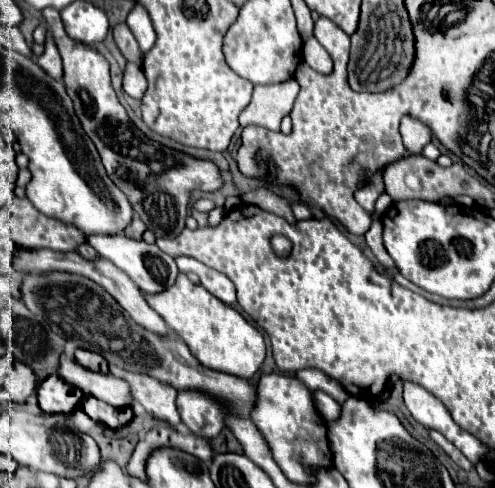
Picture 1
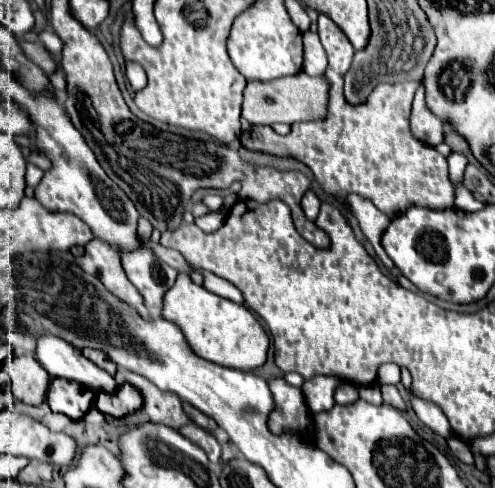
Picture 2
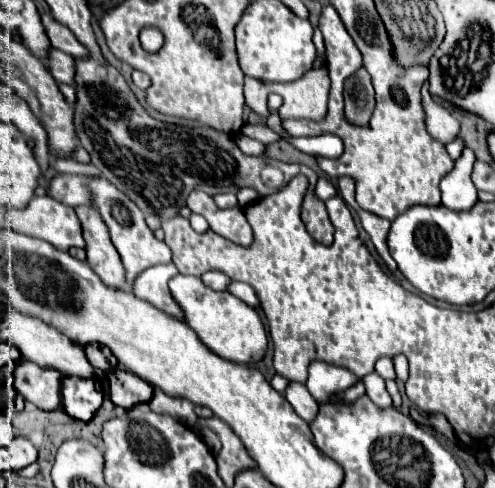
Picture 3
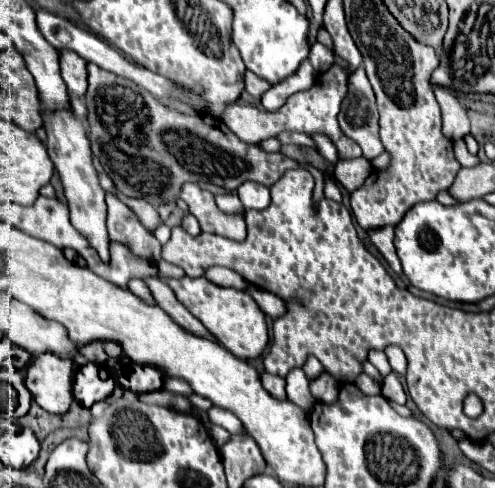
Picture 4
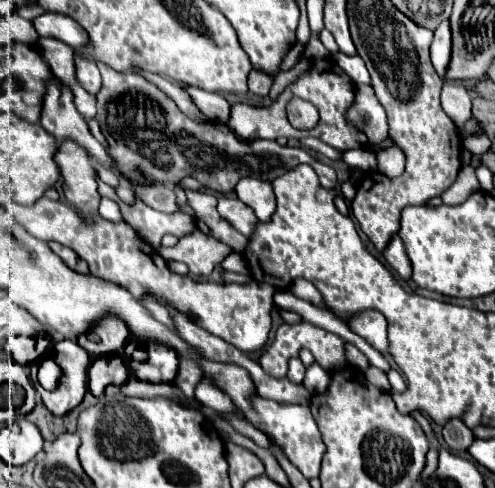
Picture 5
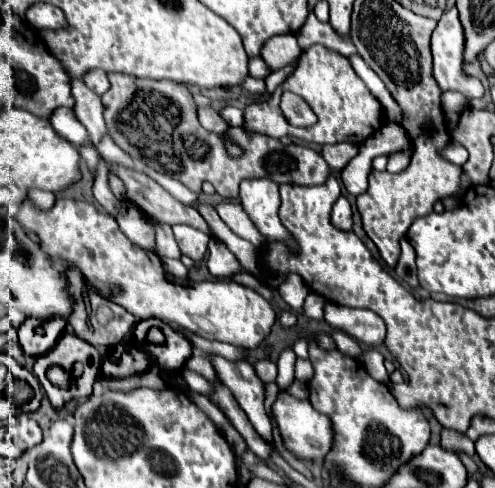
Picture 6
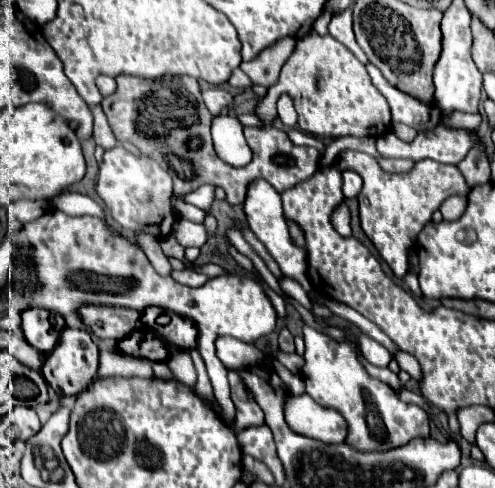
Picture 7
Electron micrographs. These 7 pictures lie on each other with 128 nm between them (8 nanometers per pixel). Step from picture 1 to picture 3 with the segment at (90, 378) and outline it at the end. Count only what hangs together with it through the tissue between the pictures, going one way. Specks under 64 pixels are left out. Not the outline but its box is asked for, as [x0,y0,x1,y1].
[6,310,96,378]

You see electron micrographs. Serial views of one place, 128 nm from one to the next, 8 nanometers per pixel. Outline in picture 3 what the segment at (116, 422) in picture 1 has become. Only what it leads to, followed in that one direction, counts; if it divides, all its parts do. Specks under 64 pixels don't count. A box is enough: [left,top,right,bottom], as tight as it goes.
[108,370,152,410]

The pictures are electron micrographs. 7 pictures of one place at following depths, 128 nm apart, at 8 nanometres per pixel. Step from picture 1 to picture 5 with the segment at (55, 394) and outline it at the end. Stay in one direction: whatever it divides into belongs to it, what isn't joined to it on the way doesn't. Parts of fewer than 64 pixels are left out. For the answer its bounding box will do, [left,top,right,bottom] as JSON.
[88,354,128,396]

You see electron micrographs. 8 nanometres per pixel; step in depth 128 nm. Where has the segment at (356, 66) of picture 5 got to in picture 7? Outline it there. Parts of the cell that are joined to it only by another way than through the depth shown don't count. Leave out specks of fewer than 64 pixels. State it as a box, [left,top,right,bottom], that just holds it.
[366,64,440,130]

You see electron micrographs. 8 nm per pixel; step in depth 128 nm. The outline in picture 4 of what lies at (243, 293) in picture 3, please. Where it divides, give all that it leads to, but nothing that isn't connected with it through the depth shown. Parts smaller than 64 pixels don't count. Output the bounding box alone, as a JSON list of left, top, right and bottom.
[246,284,284,318]

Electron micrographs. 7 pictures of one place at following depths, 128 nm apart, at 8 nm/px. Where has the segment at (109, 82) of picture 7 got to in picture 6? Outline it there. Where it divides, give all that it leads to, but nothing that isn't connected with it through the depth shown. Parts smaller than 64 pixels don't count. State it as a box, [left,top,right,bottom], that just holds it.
[82,70,110,96]

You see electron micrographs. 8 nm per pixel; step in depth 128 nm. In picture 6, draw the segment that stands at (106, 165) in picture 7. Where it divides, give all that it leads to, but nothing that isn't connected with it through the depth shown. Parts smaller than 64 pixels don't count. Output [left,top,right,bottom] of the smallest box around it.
[96,134,132,168]

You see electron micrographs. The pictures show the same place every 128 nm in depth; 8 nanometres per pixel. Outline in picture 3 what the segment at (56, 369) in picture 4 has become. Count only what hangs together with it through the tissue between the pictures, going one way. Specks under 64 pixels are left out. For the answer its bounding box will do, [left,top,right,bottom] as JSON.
[14,360,60,410]

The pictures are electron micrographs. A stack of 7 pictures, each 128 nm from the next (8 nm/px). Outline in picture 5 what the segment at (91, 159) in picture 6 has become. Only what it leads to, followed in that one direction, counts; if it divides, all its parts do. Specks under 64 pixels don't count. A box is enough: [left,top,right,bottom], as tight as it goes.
[98,177,196,250]

